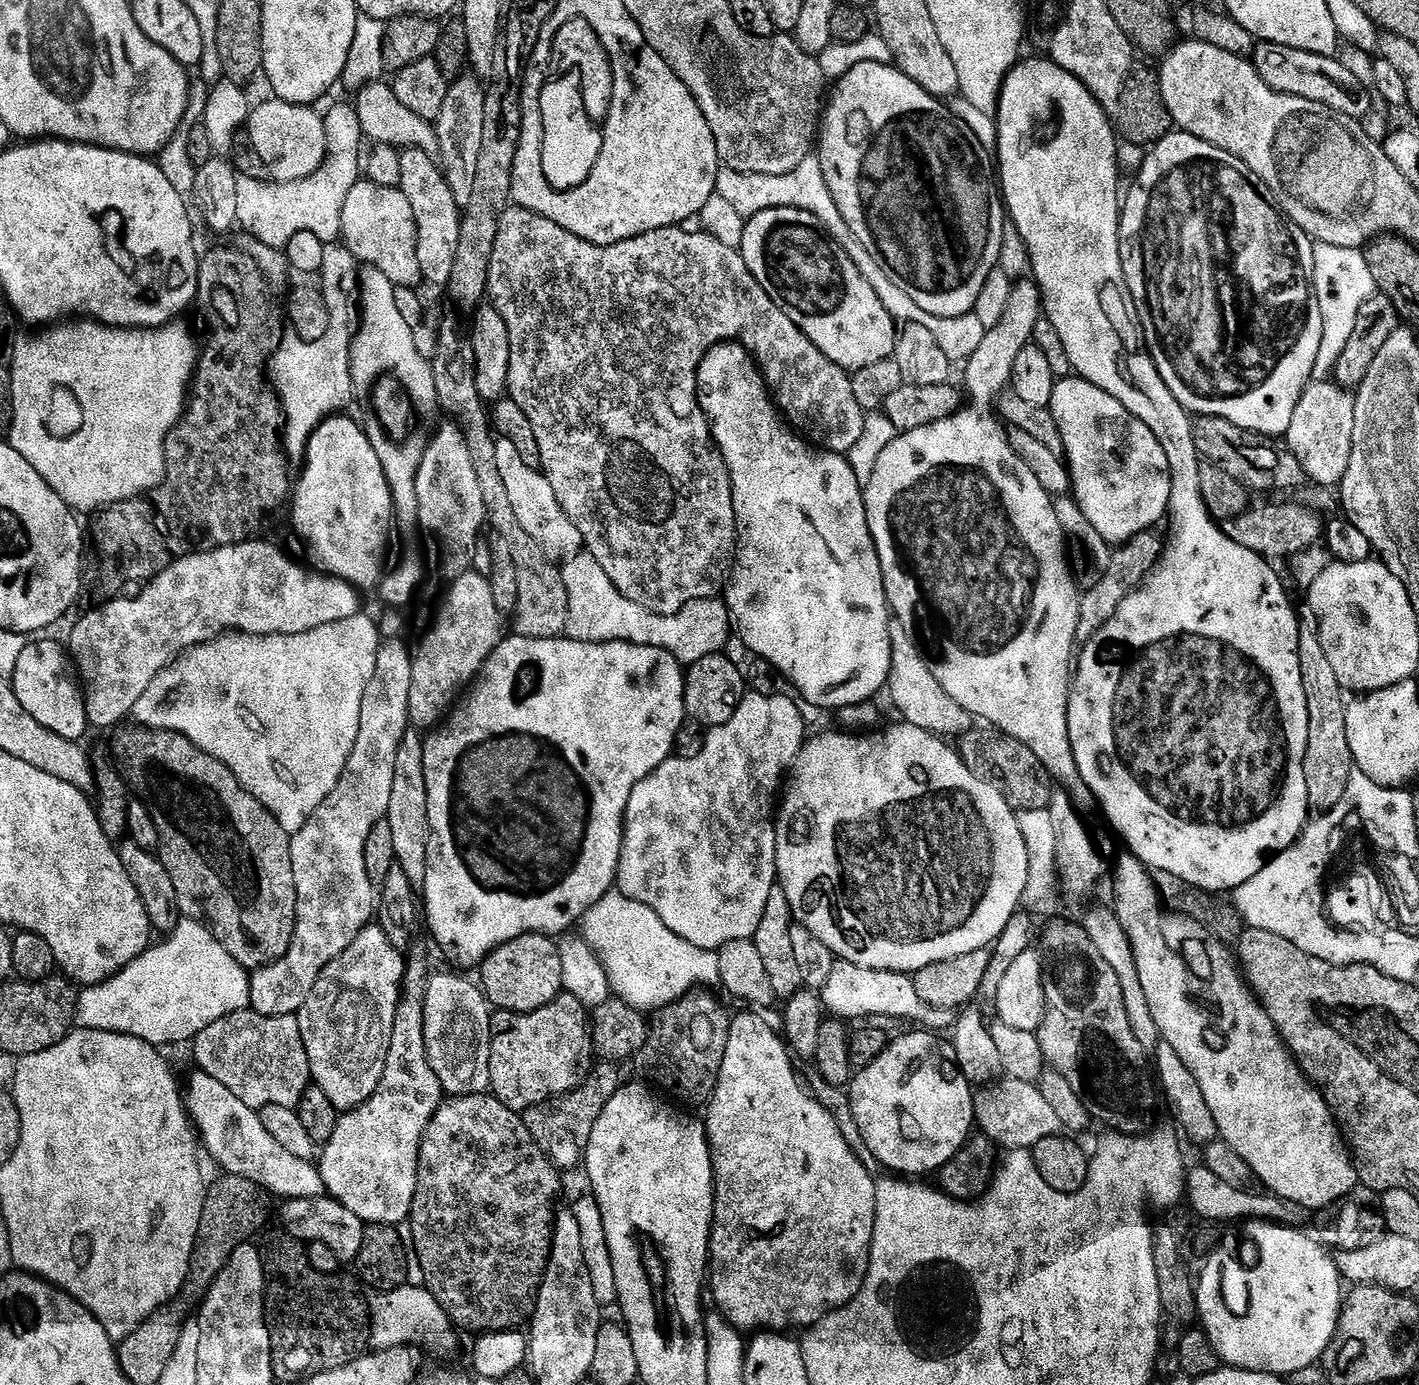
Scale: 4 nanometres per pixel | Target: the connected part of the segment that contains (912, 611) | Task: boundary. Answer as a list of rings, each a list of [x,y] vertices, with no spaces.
[[[1024,278],[1019,282],[1013,283],[1012,293],[1010,294],[1010,302],[1006,302],[1006,314],[1002,314],[1002,322],[998,322],[998,326],[987,329],[982,338],[982,342],[978,346],[978,350],[974,350],[972,357],[966,362],[967,367],[980,368],[980,389],[976,392],[976,400],[984,409],[979,412],[976,408],[961,407],[959,411],[953,413],[948,418],[942,418],[938,422],[934,422],[930,426],[918,426],[918,430],[910,430],[909,432],[902,432],[896,435],[894,442],[890,442],[890,446],[886,446],[885,452],[878,457],[878,466],[874,466],[874,474],[870,477],[870,482],[863,485],[864,489],[864,505],[866,506],[866,518],[870,526],[870,534],[874,538],[874,546],[878,550],[878,558],[882,566],[882,574],[884,575],[884,589],[888,595],[888,607],[891,615],[895,619],[900,620],[905,626],[906,630],[912,634],[916,643],[920,645],[920,651],[924,653],[924,660],[930,666],[930,674],[934,674],[934,678],[938,678],[938,686],[942,686],[942,690],[946,690],[946,694],[950,694],[950,698],[954,698],[954,702],[958,702],[958,706],[962,706],[968,713],[970,713],[977,721],[983,722],[985,725],[991,726],[999,731],[1005,732],[1007,736],[1018,738],[1018,742],[1022,742],[1026,746],[1030,746],[1030,750],[1034,750],[1034,754],[1042,762],[1042,766],[1048,771],[1049,777],[1057,785],[1065,784],[1065,789],[1071,790],[1073,793],[1085,791],[1084,779],[1080,777],[1078,770],[1078,762],[1074,762],[1074,754],[1070,746],[1070,738],[1068,737],[1068,698],[1070,695],[1070,677],[1074,672],[1074,648],[1077,645],[1076,630],[1078,628],[1079,618],[1079,604],[1082,595],[1081,589],[1078,587],[1077,577],[1072,576],[1072,568],[1068,565],[1068,552],[1064,549],[1064,540],[1066,541],[1066,533],[1064,527],[1058,522],[1058,514],[1056,513],[1056,505],[1053,497],[1049,496],[1048,492],[1042,486],[1042,482],[1038,482],[1038,478],[1034,478],[1034,470],[1030,470],[1030,466],[1026,462],[1022,462],[1022,458],[1018,458],[1018,454],[1012,448],[1012,441],[1009,433],[1006,431],[1005,425],[994,415],[988,407],[993,407],[994,401],[1009,387],[1012,378],[1012,367],[1014,366],[1014,358],[1018,358],[1018,353],[1032,340],[1034,334],[1034,326],[1042,319],[1042,301],[1040,298],[1040,290],[1036,287],[1031,279]]]

